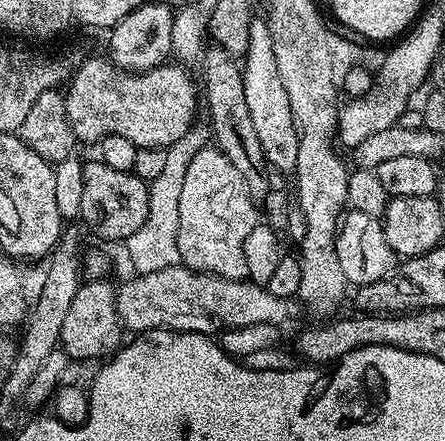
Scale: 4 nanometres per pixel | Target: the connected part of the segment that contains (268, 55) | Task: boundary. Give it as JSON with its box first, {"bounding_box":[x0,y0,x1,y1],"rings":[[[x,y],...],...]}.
{"bounding_box":[241,19,298,170],"rings":[[[256,19],[248,27],[248,47],[241,62],[245,102],[256,127],[265,164],[278,169],[293,170],[298,154],[298,124],[294,121],[292,107],[288,103],[288,91],[282,86],[280,67],[276,67],[276,51],[272,49],[272,33],[265,20]]]}

